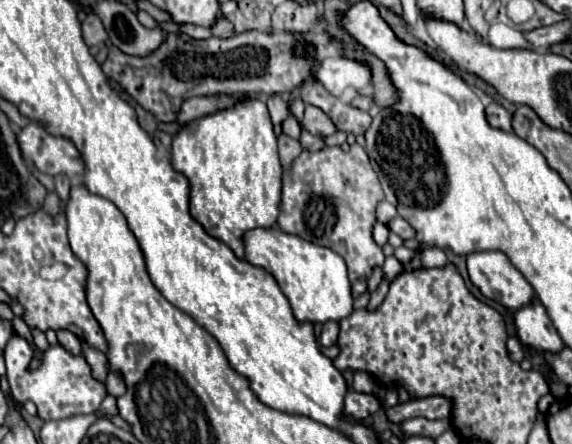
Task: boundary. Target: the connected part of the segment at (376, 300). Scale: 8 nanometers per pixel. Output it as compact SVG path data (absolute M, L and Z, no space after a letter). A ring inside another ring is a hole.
M382 280L382 282L380 282L380 286L378 286L378 290L370 294L370 302L368 302L366 310L370 310L370 312L372 312L372 310L376 310L376 308L382 304L382 300L384 300L386 292L388 292L388 280Z

